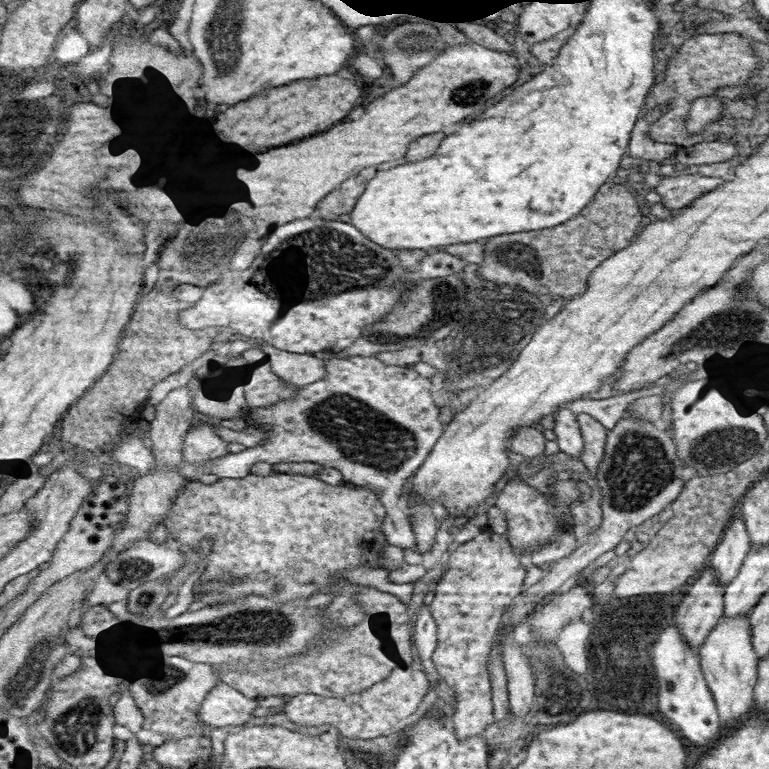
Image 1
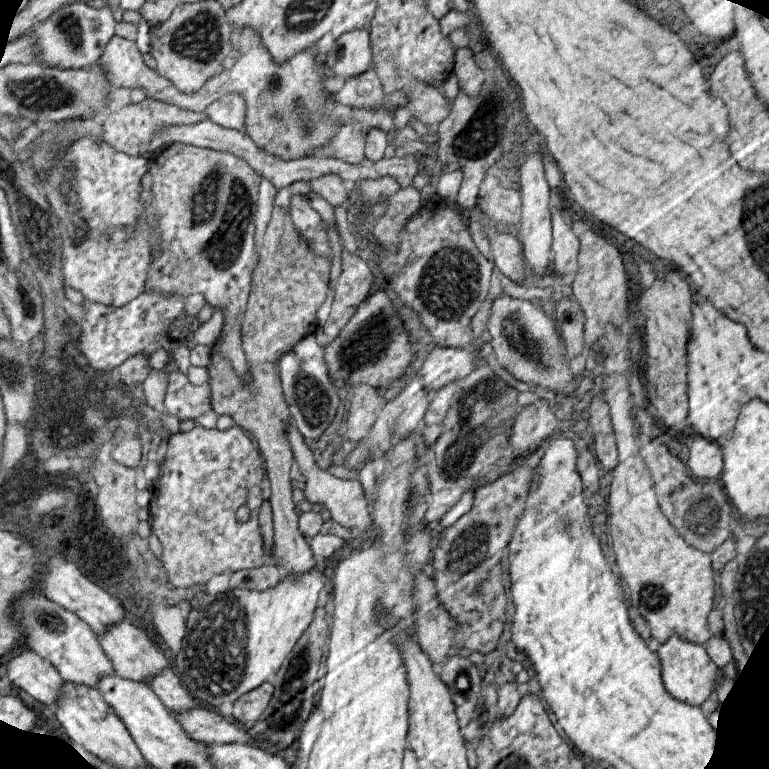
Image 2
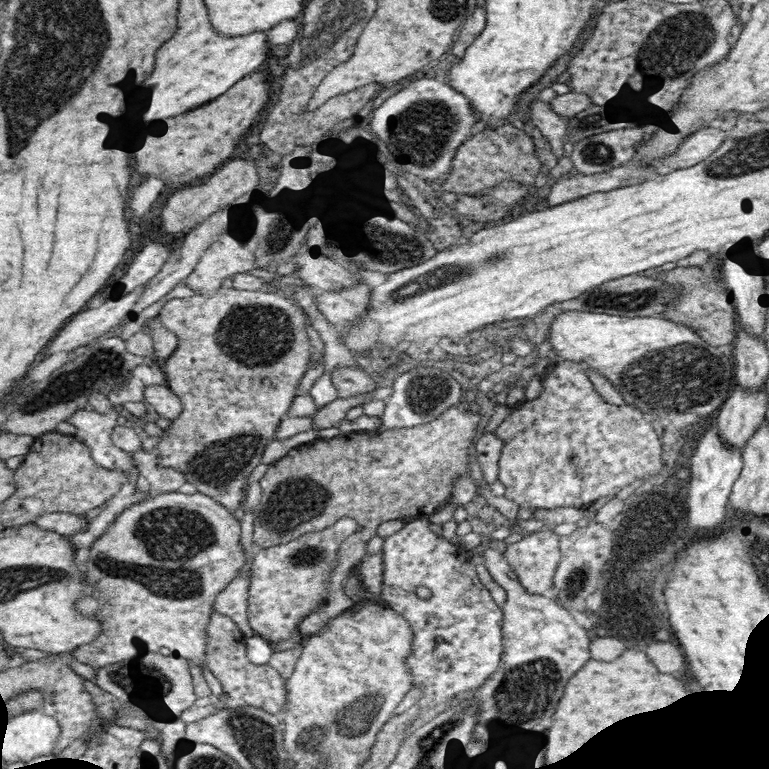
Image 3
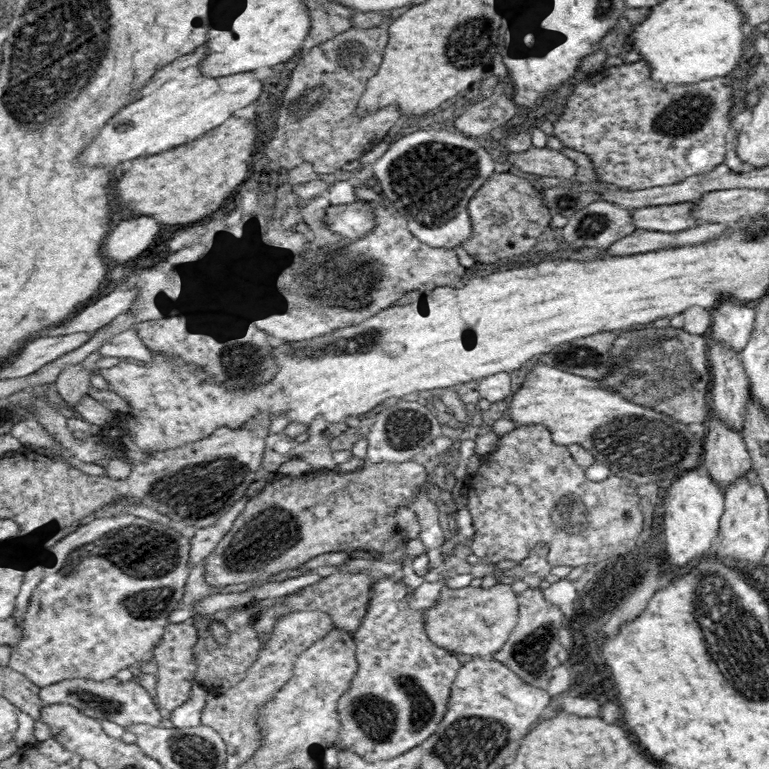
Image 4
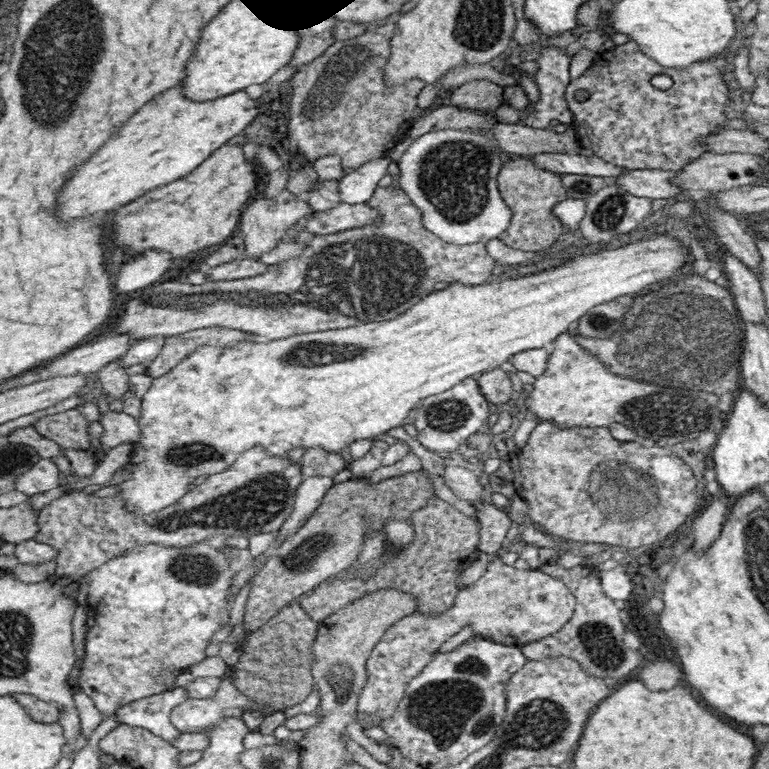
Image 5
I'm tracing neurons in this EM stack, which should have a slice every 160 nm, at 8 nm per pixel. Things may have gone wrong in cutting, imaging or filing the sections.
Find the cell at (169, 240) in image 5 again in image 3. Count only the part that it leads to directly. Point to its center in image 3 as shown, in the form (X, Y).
(184, 150)

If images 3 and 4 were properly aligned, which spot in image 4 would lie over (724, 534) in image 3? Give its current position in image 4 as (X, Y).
(692, 606)

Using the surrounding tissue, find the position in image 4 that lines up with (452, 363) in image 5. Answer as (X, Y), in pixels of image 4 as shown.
(411, 371)

